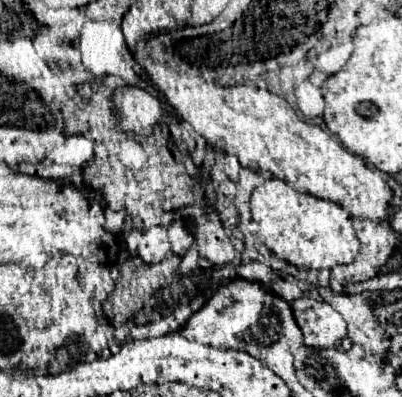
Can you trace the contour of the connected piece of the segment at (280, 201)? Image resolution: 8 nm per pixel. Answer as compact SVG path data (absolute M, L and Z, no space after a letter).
M271 176L253 190L251 214L259 226L257 232L265 246L299 270L321 270L337 264L349 264L359 250L351 214L341 204L297 192L281 178Z

